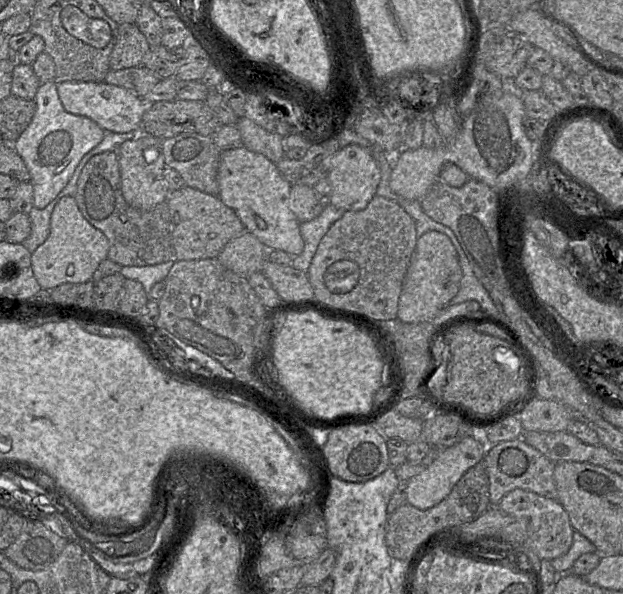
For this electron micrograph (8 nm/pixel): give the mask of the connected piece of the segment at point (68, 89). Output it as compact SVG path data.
M65 81L57 82L57 91L67 112L92 119L106 133L142 133L141 121L147 104L128 89L107 82Z

